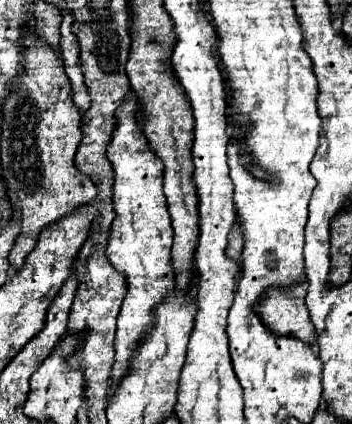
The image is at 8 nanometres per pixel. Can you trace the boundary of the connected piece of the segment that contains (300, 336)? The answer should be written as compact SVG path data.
M293 284L293 288L273 288L273 292L265 292L261 300L257 302L257 316L261 316L261 322L275 332L277 336L293 336L305 344L315 344L317 342L317 332L313 332L313 324L309 318L309 310L305 306L305 296L307 296L309 284Z

